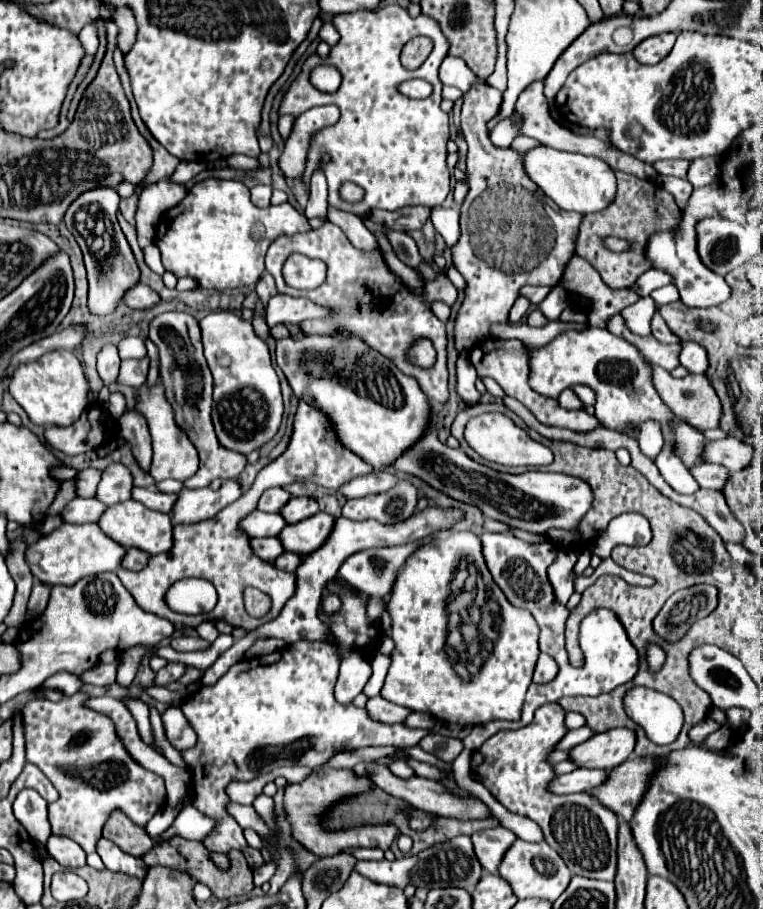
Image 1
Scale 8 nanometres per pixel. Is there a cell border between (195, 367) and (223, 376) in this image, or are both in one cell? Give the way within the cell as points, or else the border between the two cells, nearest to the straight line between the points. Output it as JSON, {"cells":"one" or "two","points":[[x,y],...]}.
{"cells":"two","points":[[199,319],[203,354],[213,377],[211,420],[214,431],[220,445],[242,454]]}

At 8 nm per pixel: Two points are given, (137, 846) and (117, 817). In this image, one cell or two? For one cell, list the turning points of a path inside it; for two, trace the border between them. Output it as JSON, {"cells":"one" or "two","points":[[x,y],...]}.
{"cells":"one","points":[[131,831]]}

